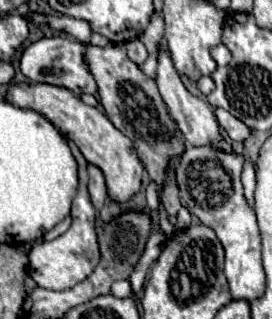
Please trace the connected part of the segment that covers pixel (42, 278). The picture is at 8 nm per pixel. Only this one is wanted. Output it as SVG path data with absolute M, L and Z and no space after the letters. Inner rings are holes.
M68 140L68 146L72 150L74 160L78 162L78 178L80 178L78 194L76 194L76 198L72 202L72 224L56 240L32 246L32 250L28 254L32 280L40 288L48 288L48 290L68 290L68 288L80 284L84 278L88 278L92 274L92 270L100 262L100 248L98 248L98 238L96 238L96 208L92 206L88 190L86 190L86 184L88 184L86 164L88 162L84 160L82 152L78 150L78 146L72 140Z

